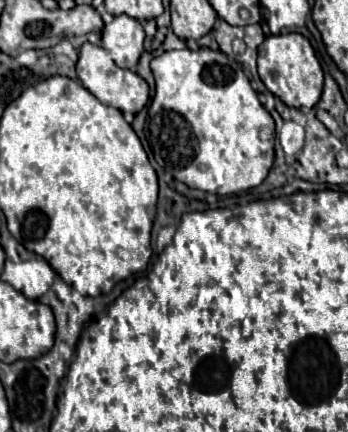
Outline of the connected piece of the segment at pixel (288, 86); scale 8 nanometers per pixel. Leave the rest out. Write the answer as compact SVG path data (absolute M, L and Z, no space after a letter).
M280 34L266 36L258 48L258 74L266 88L278 96L286 106L312 108L322 96L324 72L314 54L312 44L302 34Z

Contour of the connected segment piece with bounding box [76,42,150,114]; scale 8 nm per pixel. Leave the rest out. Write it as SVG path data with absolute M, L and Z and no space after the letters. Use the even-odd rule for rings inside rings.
M84 42L80 48L80 56L78 56L78 64L76 64L76 72L78 72L78 80L106 106L114 106L122 112L130 112L136 114L140 112L150 96L150 88L146 84L144 78L140 78L136 72L132 70L124 70L118 68L110 56L110 52L106 52L106 48L102 46L94 46L90 42Z

